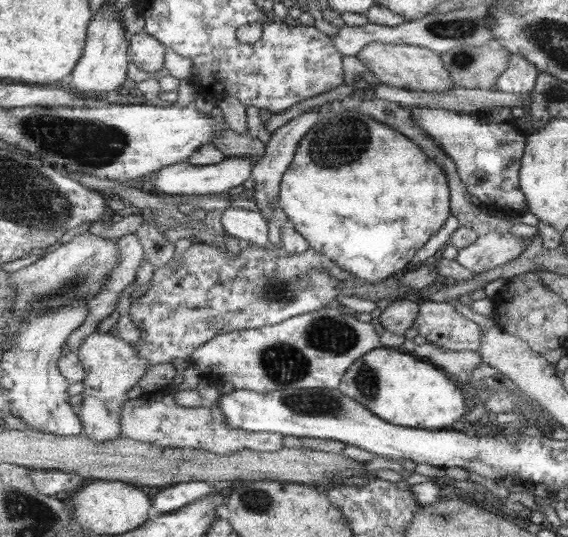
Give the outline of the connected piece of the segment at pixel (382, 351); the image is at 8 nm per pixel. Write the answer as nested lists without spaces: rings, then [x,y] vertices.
[[[380,347],[360,357],[344,375],[339,390],[354,400],[360,401],[366,408],[370,408],[376,416],[392,424],[410,428],[422,428],[431,431],[448,429],[454,426],[466,414],[466,398],[464,392],[458,388],[453,378],[448,378],[446,371],[438,370],[435,364],[417,357],[414,353],[400,348]]]

